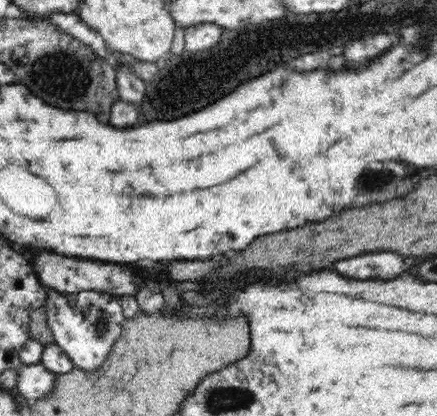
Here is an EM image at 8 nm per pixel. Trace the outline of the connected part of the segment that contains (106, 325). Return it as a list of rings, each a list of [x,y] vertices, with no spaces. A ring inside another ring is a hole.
[[[52,292],[48,310],[49,328],[56,345],[73,362],[74,367],[95,373],[107,361],[113,345],[123,333],[123,311],[117,299],[105,297],[101,293],[77,293],[71,296],[59,296]]]

